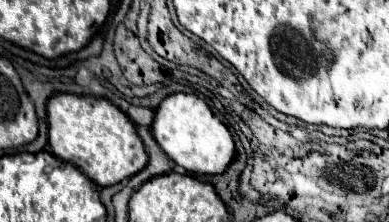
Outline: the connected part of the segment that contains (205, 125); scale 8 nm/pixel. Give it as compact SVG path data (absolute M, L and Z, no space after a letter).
M193 94L167 96L155 110L153 136L163 152L191 174L223 174L235 156L235 142L227 126Z

